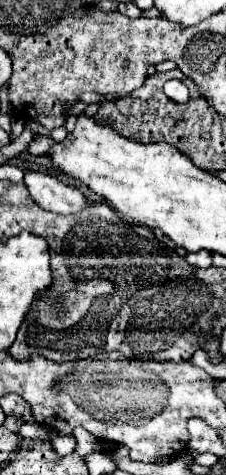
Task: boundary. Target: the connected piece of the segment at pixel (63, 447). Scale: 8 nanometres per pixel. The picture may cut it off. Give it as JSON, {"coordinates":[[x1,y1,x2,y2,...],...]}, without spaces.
{"coordinates":[[49,429,49,441,55,449,55,453,59,455,69,455,75,451,75,437,73,435,63,435,63,433,57,433,55,429]]}

